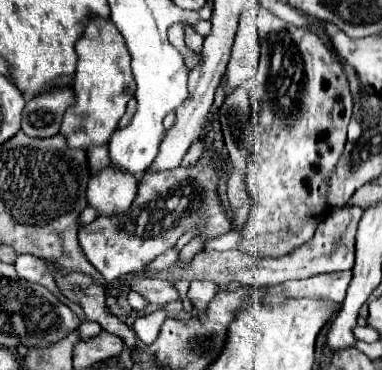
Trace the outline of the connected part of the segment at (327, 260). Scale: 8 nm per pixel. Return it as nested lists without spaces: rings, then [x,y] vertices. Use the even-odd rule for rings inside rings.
[[[341,208],[331,212],[321,224],[319,230],[315,230],[311,242],[305,242],[299,246],[299,250],[293,250],[291,254],[283,258],[249,258],[247,254],[239,254],[239,250],[229,250],[229,252],[213,252],[213,250],[201,250],[193,256],[193,260],[183,266],[181,262],[175,262],[169,270],[163,272],[141,272],[145,278],[163,278],[169,282],[179,282],[179,280],[209,280],[219,286],[227,286],[229,282],[239,282],[243,286],[271,286],[271,284],[281,284],[285,280],[293,278],[309,278],[319,272],[339,272],[339,270],[351,270],[353,260],[355,260],[355,232],[357,224],[363,215],[361,208]]]

